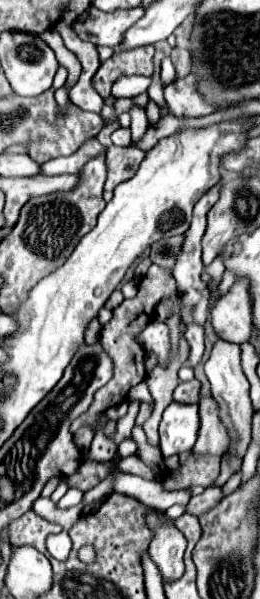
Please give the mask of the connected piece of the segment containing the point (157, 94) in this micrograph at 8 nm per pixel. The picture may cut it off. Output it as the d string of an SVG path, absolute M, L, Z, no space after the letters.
M154 82L152 86L150 86L150 90L148 90L148 96L158 104L158 106L162 106L162 108L168 108L166 106L166 100L164 100L164 88L162 88L162 84L160 82Z

